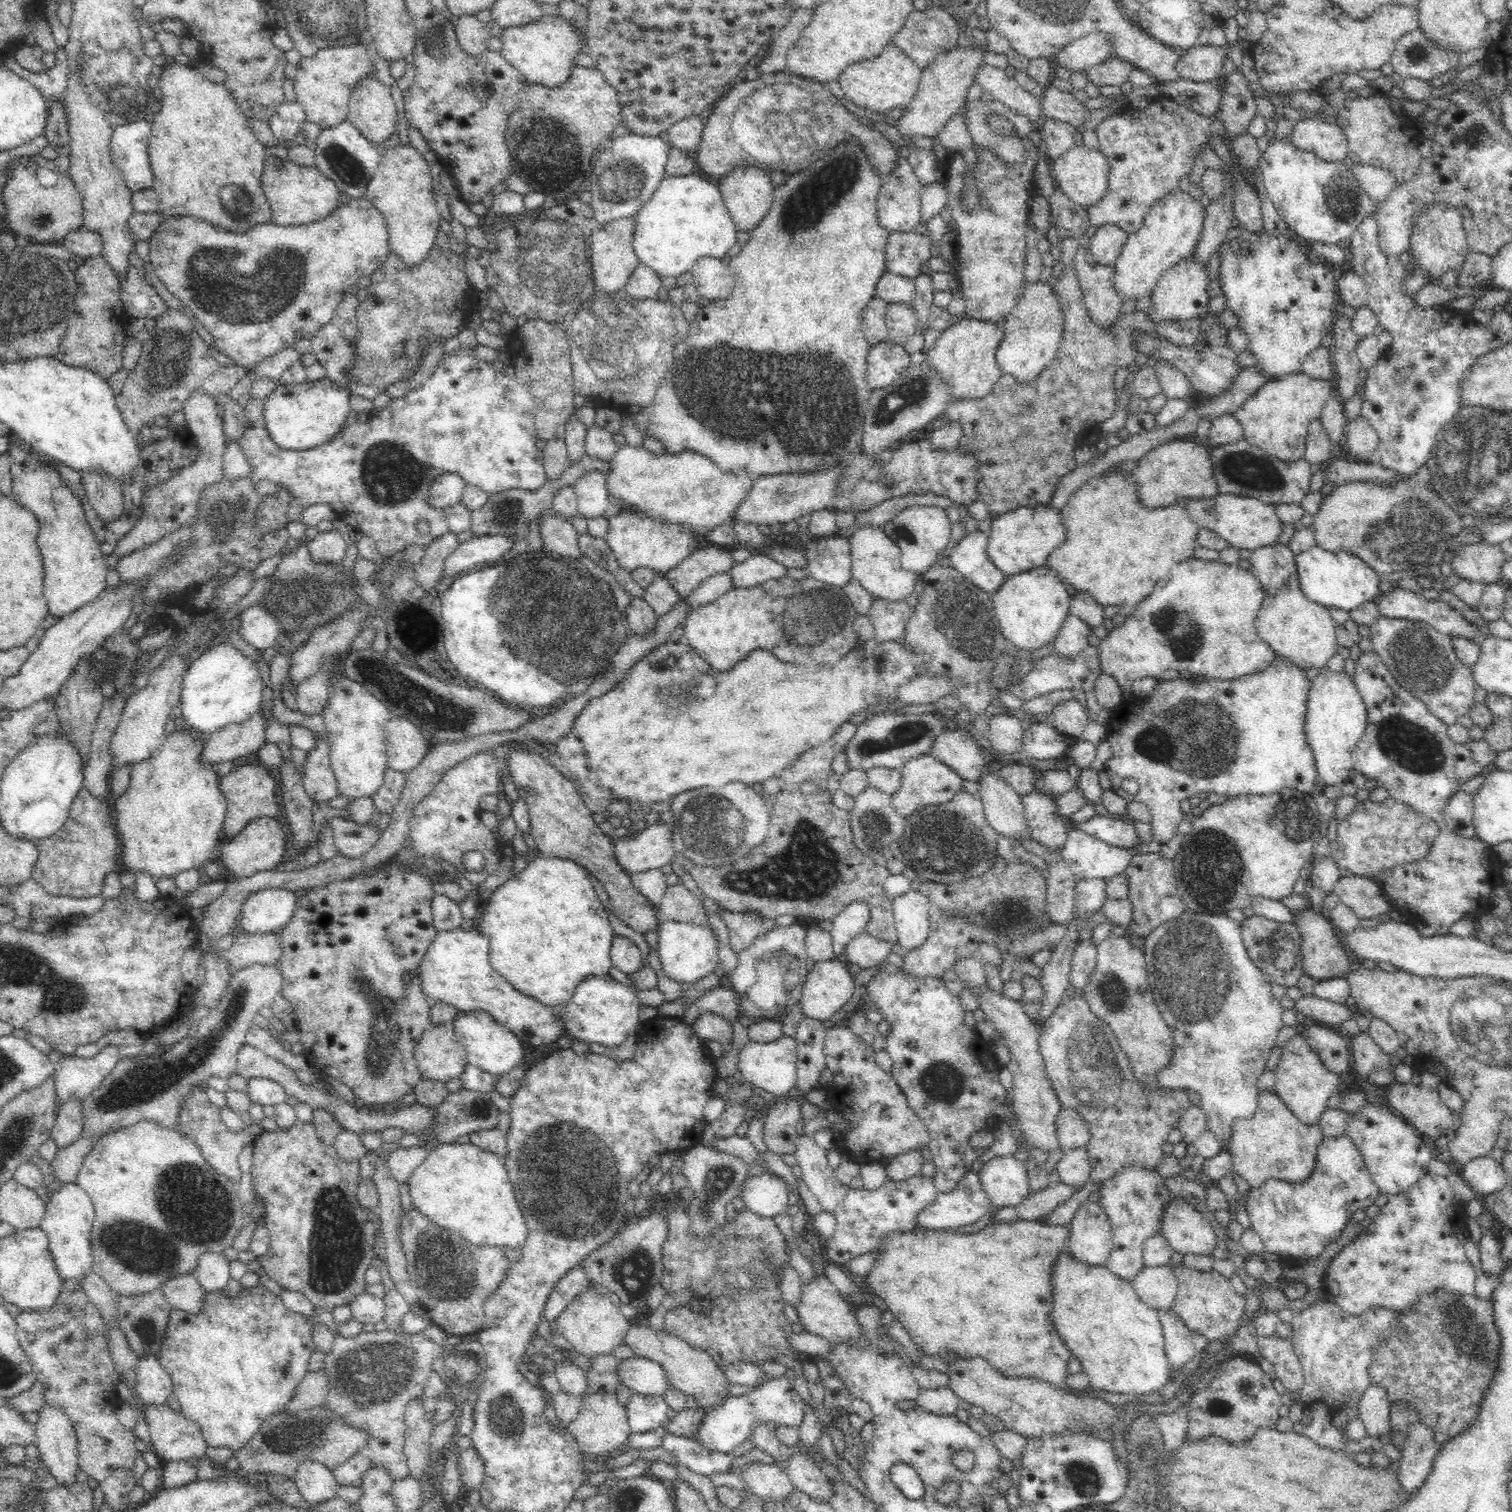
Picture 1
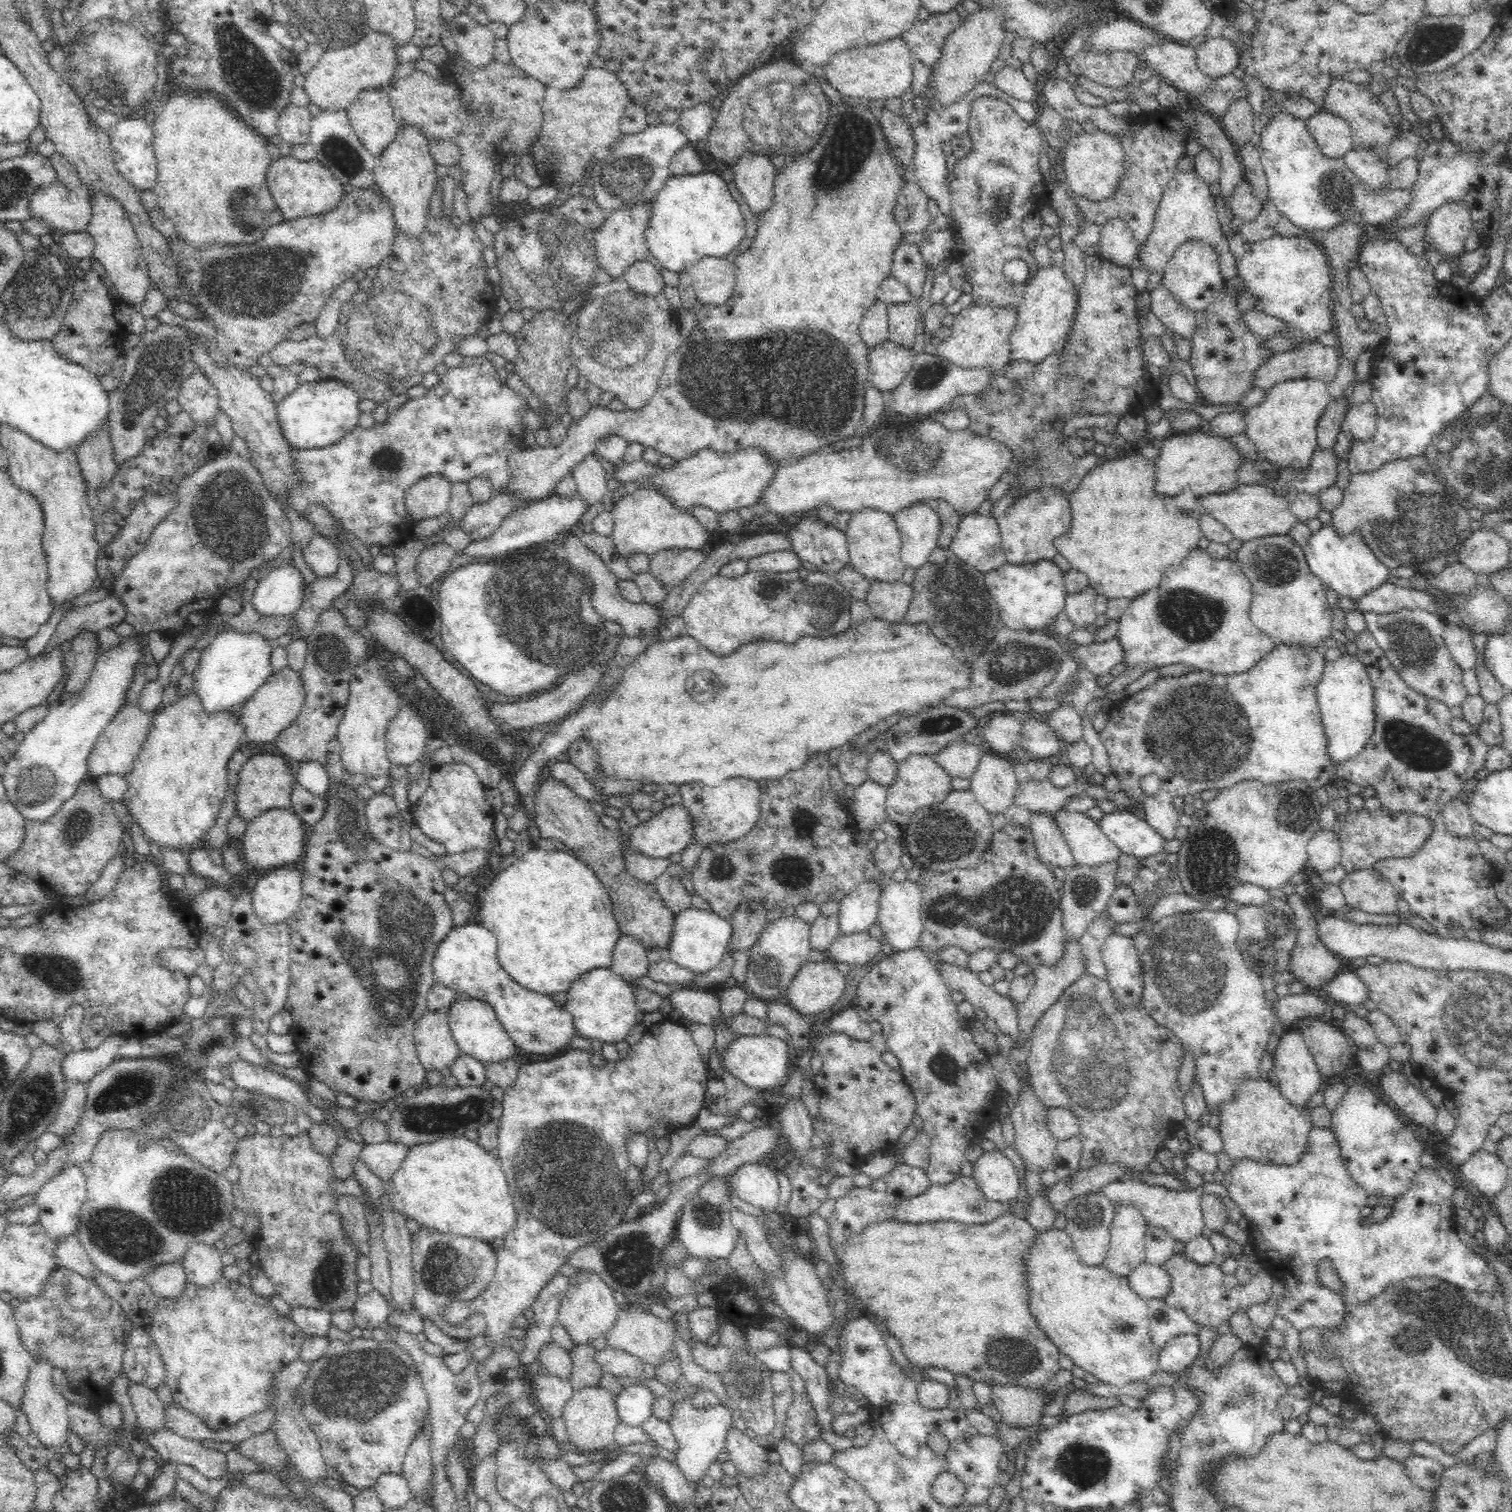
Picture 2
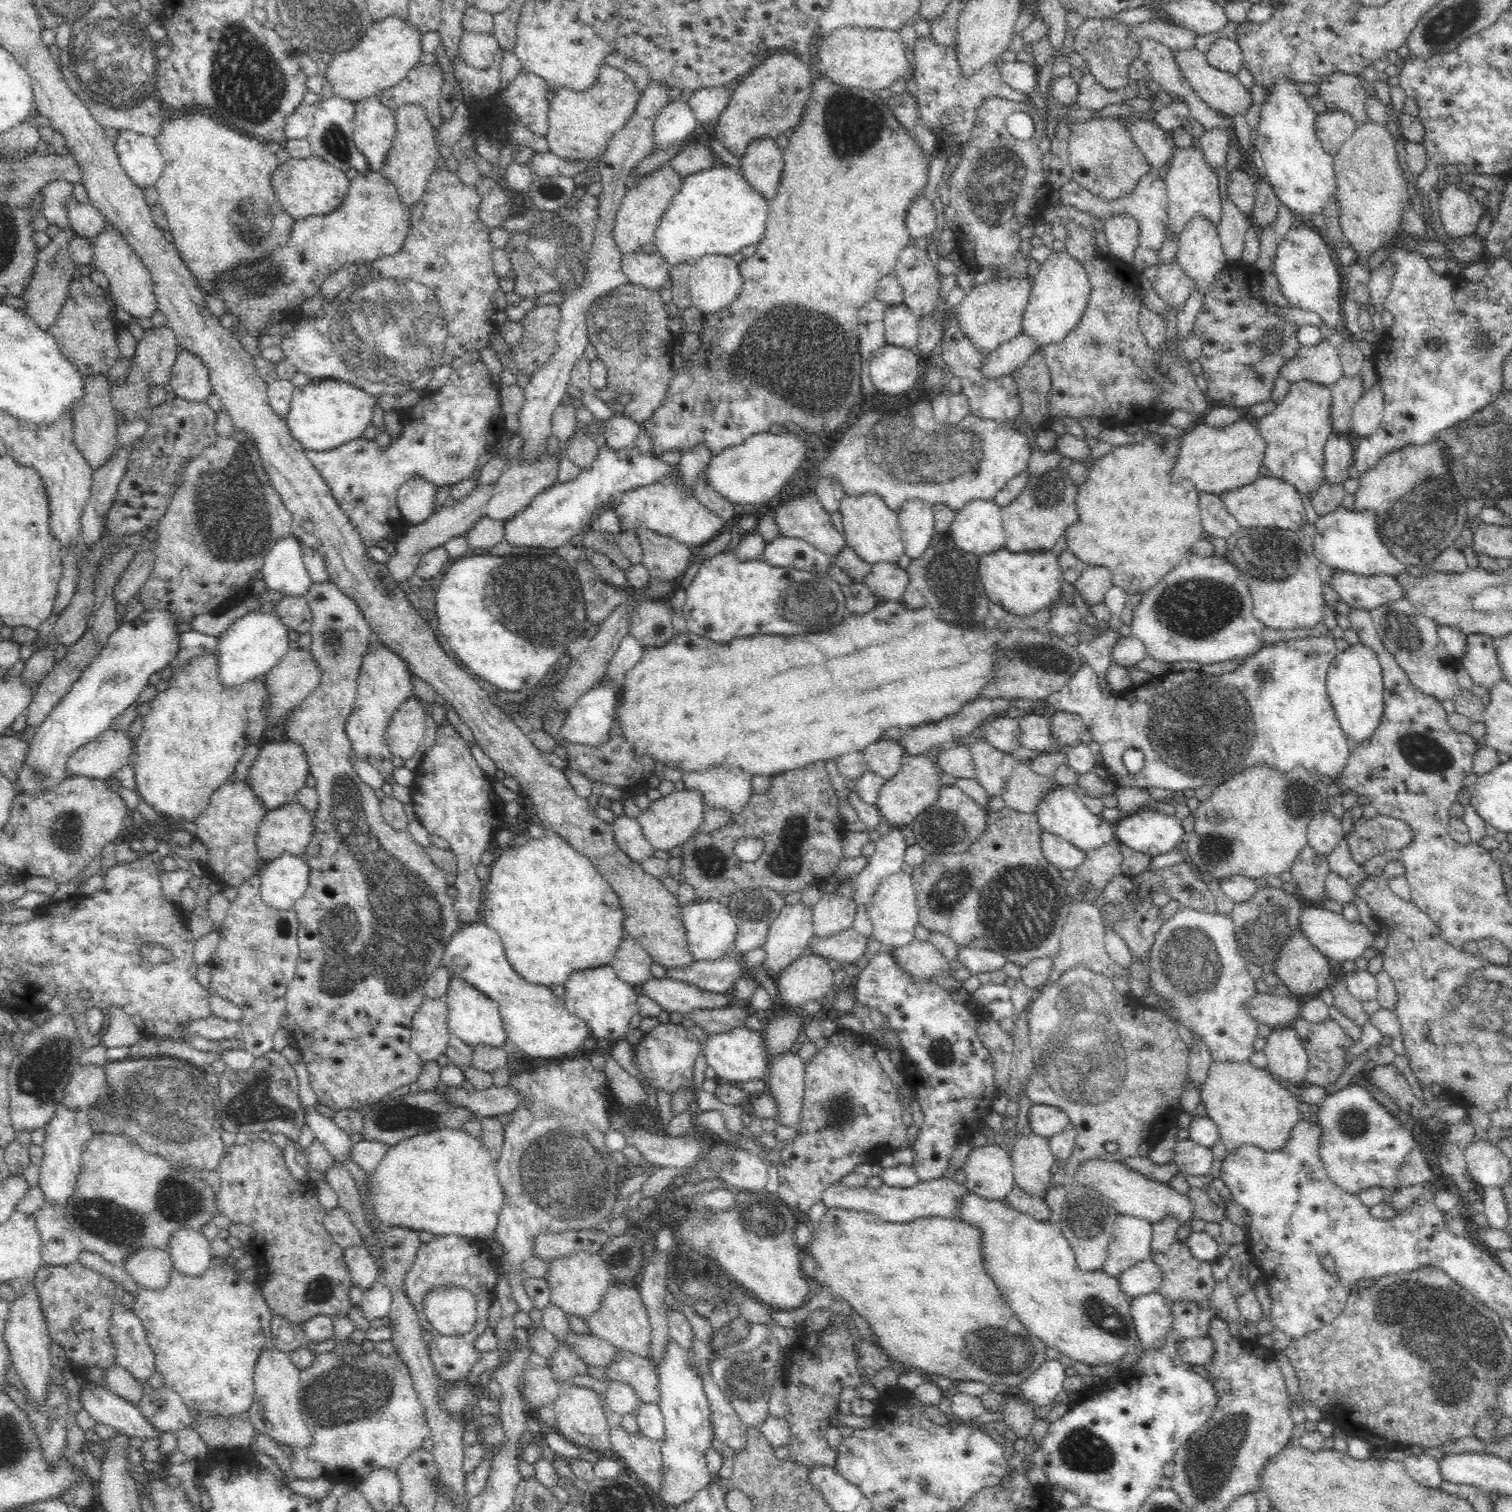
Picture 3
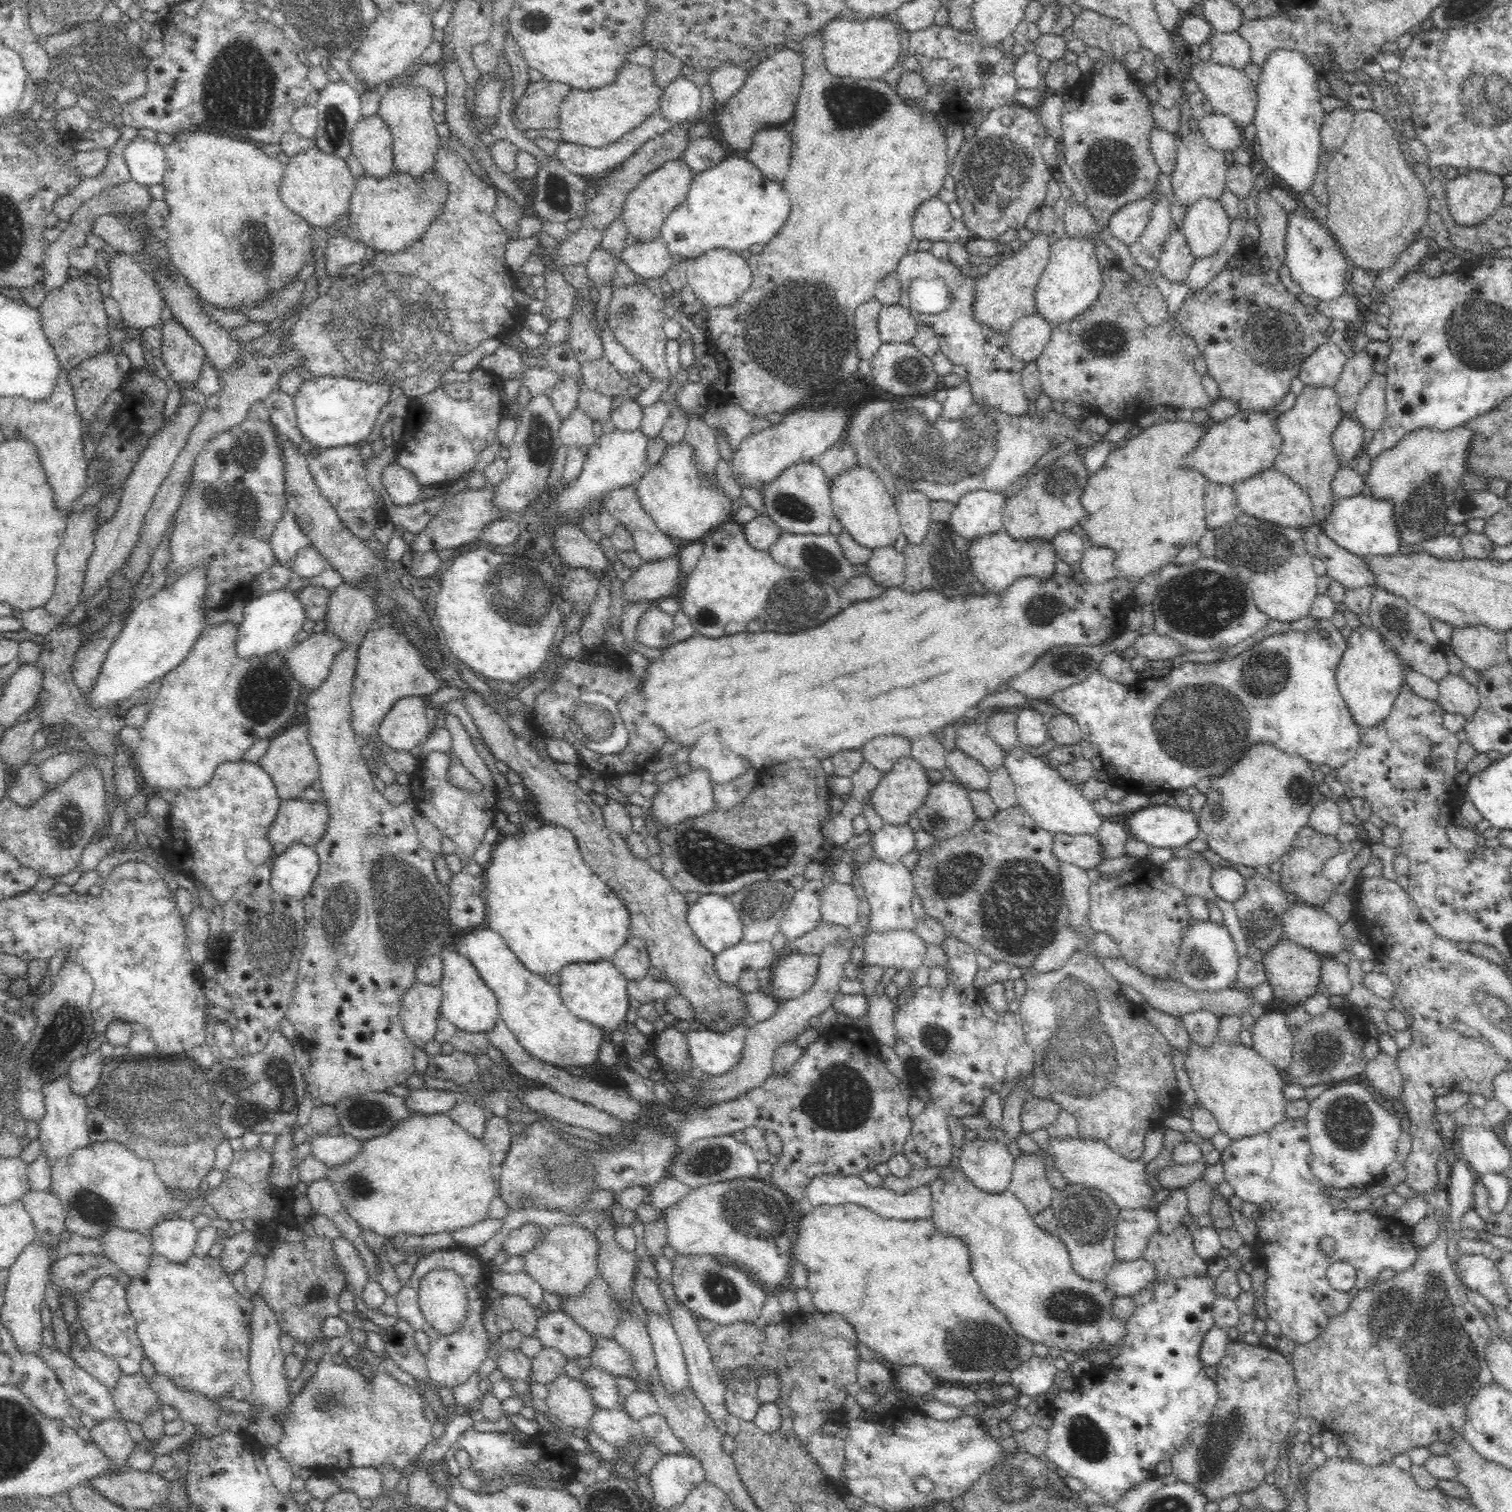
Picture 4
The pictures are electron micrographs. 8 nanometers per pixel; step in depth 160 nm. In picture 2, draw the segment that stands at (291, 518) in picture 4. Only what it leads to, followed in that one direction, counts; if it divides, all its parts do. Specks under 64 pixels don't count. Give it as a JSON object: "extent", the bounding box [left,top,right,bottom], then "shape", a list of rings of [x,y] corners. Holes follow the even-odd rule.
{"extent":[251,562,308,616],"shape":[[[286,562],[258,581],[251,604],[261,616],[286,616],[304,602],[303,590],[308,585],[294,562]]]}

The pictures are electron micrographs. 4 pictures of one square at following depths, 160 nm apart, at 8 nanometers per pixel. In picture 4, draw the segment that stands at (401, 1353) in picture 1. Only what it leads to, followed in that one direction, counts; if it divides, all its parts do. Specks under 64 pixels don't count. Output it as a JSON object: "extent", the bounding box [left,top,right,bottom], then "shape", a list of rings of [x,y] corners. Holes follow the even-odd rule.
{"extent":[277,1354,432,1480],"shape":[[[326,1354],[316,1364],[317,1372],[302,1386],[291,1400],[291,1406],[280,1424],[283,1436],[277,1445],[280,1455],[291,1466],[293,1476],[308,1480],[314,1476],[324,1477],[334,1468],[362,1468],[389,1464],[402,1471],[418,1457],[432,1440],[432,1424],[425,1418],[425,1405],[420,1390],[398,1382],[385,1369],[375,1368],[372,1382],[367,1382],[348,1364],[336,1364]]]}

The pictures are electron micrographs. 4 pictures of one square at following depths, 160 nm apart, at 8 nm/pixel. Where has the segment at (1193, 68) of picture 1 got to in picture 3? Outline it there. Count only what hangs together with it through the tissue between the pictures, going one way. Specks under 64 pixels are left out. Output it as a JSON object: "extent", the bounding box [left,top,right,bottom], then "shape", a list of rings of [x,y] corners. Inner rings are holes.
{"extent":[1205,38,1243,75],"shape":[[[1217,38],[1205,55],[1208,64],[1222,72],[1236,75],[1243,68],[1243,54],[1236,39]]]}

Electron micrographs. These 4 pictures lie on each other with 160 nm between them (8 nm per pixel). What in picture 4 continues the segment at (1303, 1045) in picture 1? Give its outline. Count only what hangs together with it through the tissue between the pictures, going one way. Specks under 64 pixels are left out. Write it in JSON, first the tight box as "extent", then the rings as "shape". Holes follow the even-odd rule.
{"extent":[1250,1013,1295,1072],"shape":[[[1263,1013],[1250,1030],[1252,1048],[1279,1071],[1283,1072],[1292,1062],[1295,1041],[1286,1024],[1285,1014]]]}

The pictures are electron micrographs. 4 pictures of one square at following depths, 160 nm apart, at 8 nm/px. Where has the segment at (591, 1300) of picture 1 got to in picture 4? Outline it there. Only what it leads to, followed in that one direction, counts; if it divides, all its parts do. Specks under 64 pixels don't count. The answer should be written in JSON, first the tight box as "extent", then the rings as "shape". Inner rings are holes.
{"extent":[522,1225,598,1296],"shape":[[[582,1225],[540,1226],[540,1240],[528,1252],[522,1254],[524,1271],[550,1294],[575,1296],[586,1290],[590,1280],[598,1272],[598,1239]]]}

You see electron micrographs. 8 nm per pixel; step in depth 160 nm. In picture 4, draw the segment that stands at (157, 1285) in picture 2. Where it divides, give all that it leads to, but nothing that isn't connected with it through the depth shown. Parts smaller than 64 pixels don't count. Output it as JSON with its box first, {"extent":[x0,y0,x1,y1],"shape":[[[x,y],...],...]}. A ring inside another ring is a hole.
{"extent":[98,1226,153,1278],"shape":[[[112,1226],[98,1238],[104,1254],[129,1278],[138,1278],[146,1272],[153,1248],[150,1236]]]}

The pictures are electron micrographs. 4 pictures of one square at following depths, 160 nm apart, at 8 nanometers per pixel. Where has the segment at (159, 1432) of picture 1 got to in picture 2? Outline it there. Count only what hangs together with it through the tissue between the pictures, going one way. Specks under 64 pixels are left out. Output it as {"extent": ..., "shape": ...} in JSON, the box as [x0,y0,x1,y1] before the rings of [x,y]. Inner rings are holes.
{"extent":[128,1381,168,1431],"shape":[[[132,1381],[128,1384],[128,1393],[136,1412],[136,1424],[150,1431],[168,1430],[165,1425],[167,1420],[165,1405],[160,1402],[156,1392]]]}

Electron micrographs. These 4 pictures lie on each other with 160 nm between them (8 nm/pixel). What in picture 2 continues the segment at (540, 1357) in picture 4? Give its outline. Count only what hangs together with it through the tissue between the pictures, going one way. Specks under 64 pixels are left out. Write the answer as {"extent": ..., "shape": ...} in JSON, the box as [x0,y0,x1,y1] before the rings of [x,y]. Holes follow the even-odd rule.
{"extent":[568,1344,603,1392],"shape":[[[574,1344],[568,1353],[572,1357],[572,1375],[569,1382],[573,1391],[576,1392],[587,1387],[600,1387],[603,1370],[594,1361],[596,1355],[594,1346],[592,1344]]]}

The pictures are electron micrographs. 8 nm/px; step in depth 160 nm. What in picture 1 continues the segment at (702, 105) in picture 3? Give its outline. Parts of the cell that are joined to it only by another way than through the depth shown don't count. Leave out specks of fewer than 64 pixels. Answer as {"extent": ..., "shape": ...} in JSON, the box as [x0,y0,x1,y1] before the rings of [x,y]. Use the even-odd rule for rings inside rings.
{"extent":[666,115,706,151],"shape":[[[694,115],[682,118],[666,131],[672,146],[685,151],[694,151],[701,141],[706,115]]]}

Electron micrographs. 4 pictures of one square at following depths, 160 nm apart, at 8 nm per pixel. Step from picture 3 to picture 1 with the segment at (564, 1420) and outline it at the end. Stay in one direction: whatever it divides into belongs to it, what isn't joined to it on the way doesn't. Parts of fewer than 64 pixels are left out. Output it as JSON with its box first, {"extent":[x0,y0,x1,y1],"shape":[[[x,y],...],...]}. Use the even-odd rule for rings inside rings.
{"extent":[567,1392,631,1459],"shape":[[[598,1392],[582,1398],[582,1407],[576,1420],[567,1425],[567,1431],[573,1434],[582,1453],[588,1458],[603,1459],[626,1448],[631,1435],[625,1407],[618,1402],[615,1394]]]}

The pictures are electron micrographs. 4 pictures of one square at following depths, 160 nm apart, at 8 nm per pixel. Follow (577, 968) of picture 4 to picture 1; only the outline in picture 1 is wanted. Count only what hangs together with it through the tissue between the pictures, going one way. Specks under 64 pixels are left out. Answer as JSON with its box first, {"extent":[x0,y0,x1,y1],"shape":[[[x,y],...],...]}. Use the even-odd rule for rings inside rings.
{"extent":[565,975,641,1048],"shape":[[[609,975],[588,976],[575,988],[570,1002],[566,1004],[565,1033],[574,1040],[602,1044],[608,1048],[620,1046],[638,1028],[638,1009],[641,1002],[636,991],[624,986]]]}

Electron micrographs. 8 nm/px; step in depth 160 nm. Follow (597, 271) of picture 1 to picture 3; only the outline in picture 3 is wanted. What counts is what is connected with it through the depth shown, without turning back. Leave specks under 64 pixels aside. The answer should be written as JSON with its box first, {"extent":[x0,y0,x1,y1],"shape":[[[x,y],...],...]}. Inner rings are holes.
{"extent":[613,162,683,255],"shape":[[[665,162],[660,168],[646,175],[635,187],[629,185],[620,202],[613,228],[613,237],[622,255],[640,251],[644,246],[653,242],[654,231],[682,183],[683,177],[668,162]]]}

